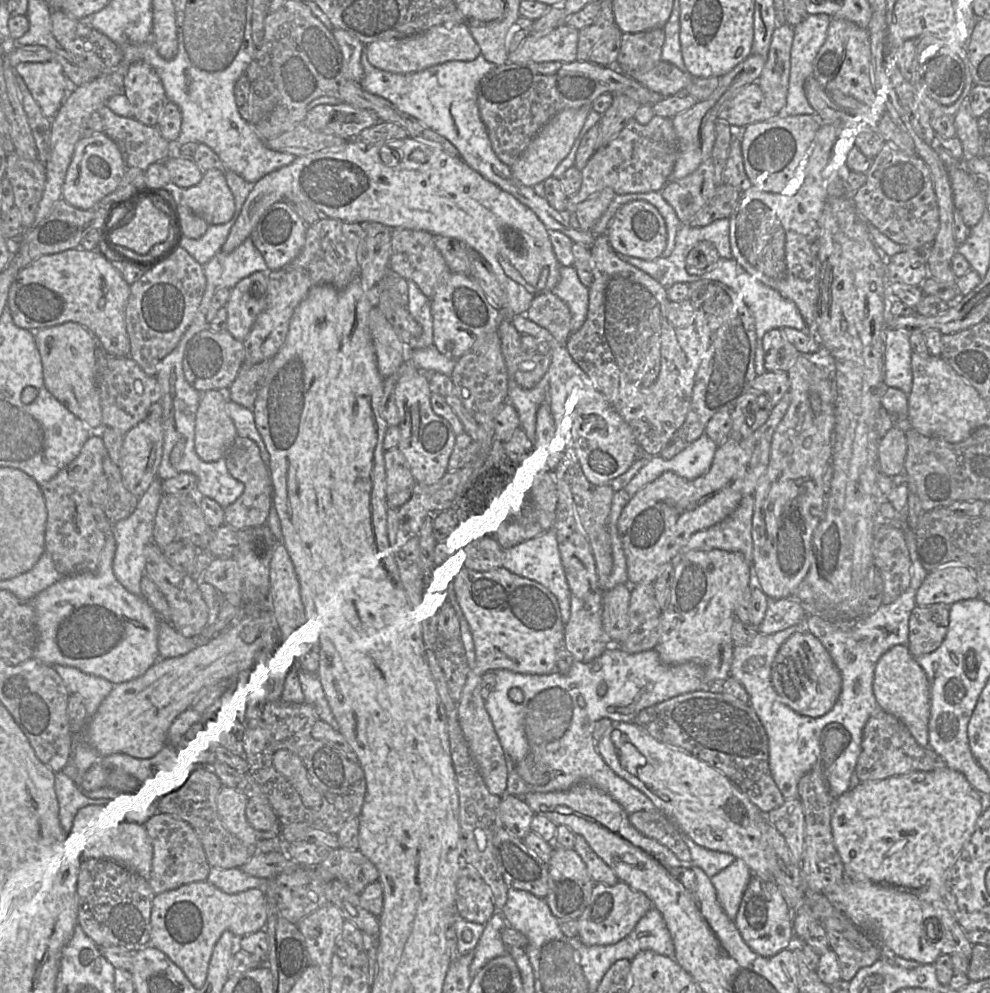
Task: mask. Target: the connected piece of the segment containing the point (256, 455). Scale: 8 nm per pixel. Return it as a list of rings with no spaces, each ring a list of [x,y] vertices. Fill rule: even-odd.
[[[237,437],[224,458],[229,473],[244,484],[243,493],[224,508],[225,524],[237,530],[264,526],[272,508],[273,487],[258,444],[249,438]]]

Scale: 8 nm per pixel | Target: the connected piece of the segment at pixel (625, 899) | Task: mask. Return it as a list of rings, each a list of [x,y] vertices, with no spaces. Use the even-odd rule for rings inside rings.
[[[623,882],[612,886],[595,884],[588,906],[578,918],[578,933],[575,937],[587,946],[611,945],[628,936],[639,920],[654,909],[652,901],[643,893],[635,891]]]

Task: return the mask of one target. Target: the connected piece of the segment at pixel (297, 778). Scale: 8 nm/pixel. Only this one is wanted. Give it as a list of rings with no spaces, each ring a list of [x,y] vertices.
[[[279,749],[274,752],[272,762],[275,769],[288,780],[288,785],[300,791],[306,806],[311,808],[321,806],[321,795],[310,784],[307,770],[297,755],[286,749]]]

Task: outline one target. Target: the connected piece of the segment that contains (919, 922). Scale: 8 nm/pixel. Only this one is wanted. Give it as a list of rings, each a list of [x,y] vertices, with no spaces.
[[[844,875],[844,880],[825,895],[836,909],[871,937],[881,950],[920,964],[934,964],[943,954],[936,943],[929,940],[925,934],[925,922],[936,918],[933,906],[921,901],[912,893],[886,888],[868,881],[847,879]]]

